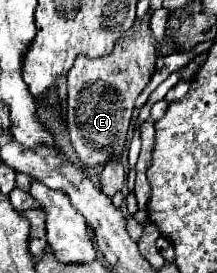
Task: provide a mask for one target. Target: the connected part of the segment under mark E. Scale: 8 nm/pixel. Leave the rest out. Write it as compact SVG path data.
M149 18L135 22L117 40L111 54L103 58L77 58L67 74L67 130L71 144L85 166L121 158L127 150L127 132L131 128L137 96L149 84L155 72L155 44L149 36Z

